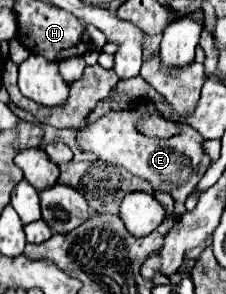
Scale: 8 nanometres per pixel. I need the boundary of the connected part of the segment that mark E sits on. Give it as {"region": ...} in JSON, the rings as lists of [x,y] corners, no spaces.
{"region":[[[140,101],[134,111],[122,111],[122,113],[110,111],[92,125],[88,125],[86,129],[82,129],[82,133],[76,133],[76,139],[84,151],[94,153],[98,159],[110,165],[124,167],[132,175],[150,181],[154,189],[172,195],[174,215],[180,217],[184,213],[186,197],[194,191],[194,185],[198,185],[202,173],[206,173],[206,169],[210,167],[210,157],[204,151],[204,137],[200,137],[200,133],[190,129],[188,125],[180,125],[182,133],[170,139],[152,139],[138,133],[136,131],[138,119],[148,117],[148,111],[152,109],[154,107],[150,105],[150,101]]]}

